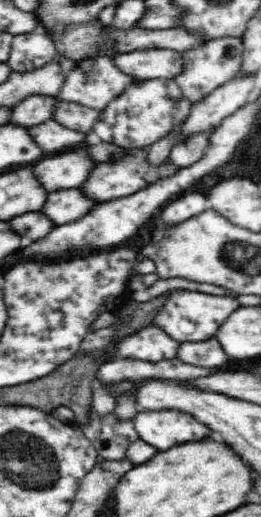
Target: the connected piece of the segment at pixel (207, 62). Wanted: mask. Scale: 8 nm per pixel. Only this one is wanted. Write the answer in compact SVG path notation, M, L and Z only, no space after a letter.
M223 37L206 41L196 48L185 50L183 56L183 69L173 79L178 83L183 95L192 103L203 100L215 88L226 84L238 71L243 61L243 38Z

